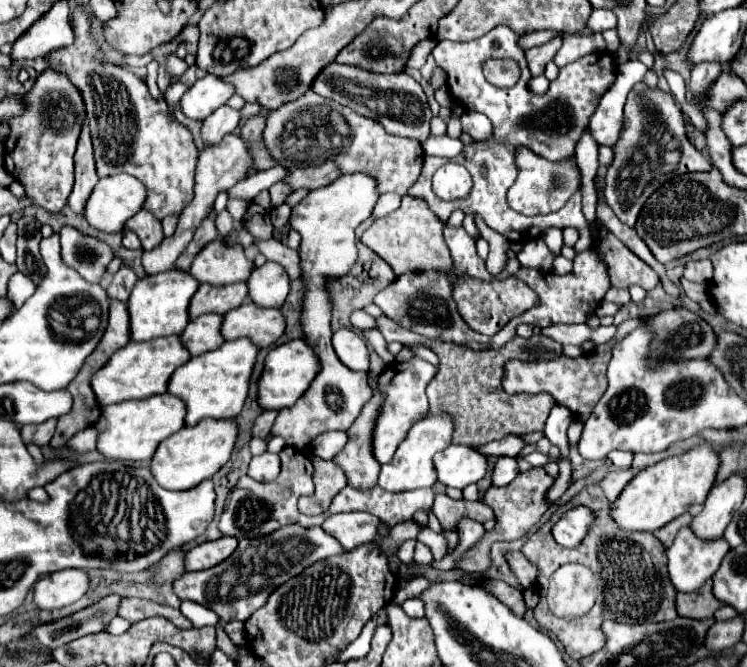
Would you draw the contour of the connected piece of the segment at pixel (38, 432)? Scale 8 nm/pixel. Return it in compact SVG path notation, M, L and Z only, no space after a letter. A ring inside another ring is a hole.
M47 420L45 424L37 424L37 426L33 426L35 432L33 432L33 436L31 436L27 442L37 444L37 446L47 446L49 440L53 438L55 424L57 424L57 420Z

